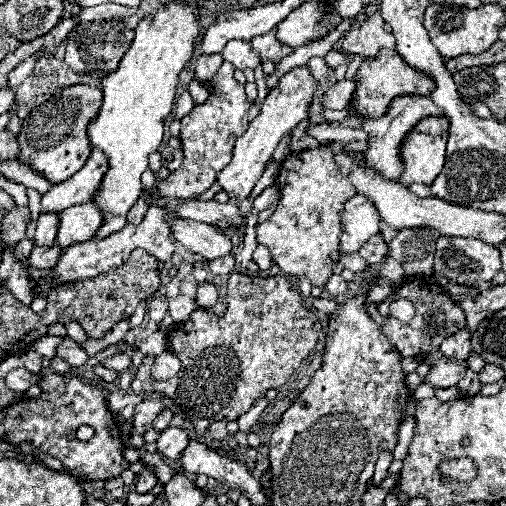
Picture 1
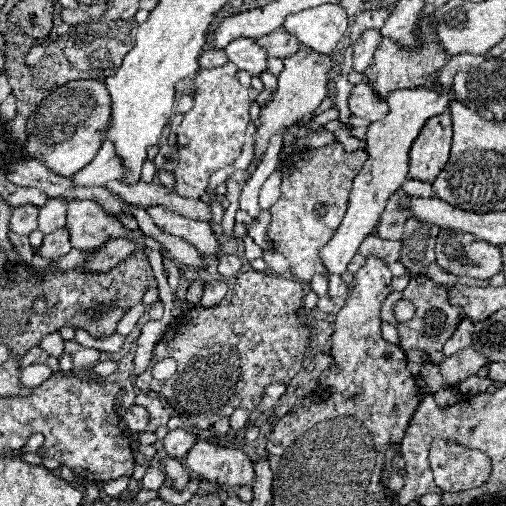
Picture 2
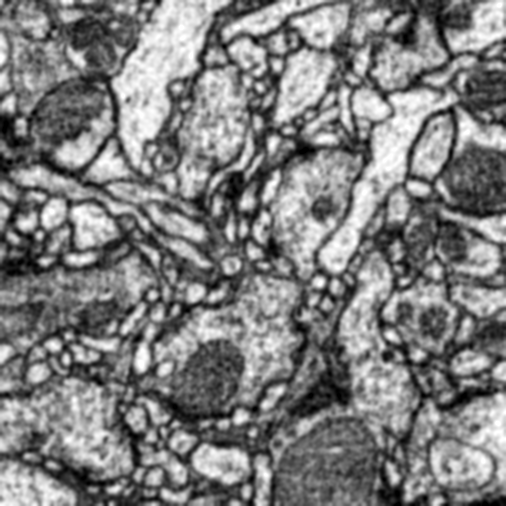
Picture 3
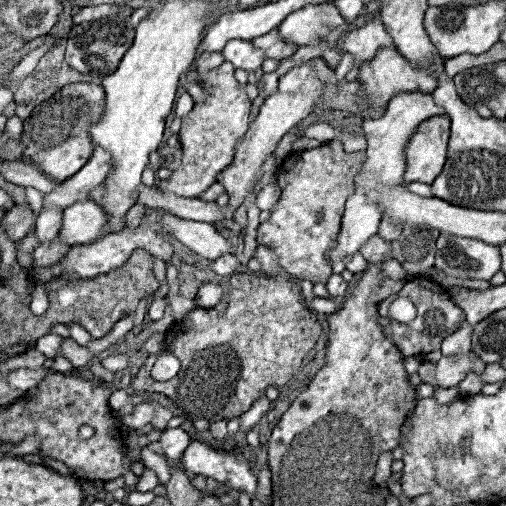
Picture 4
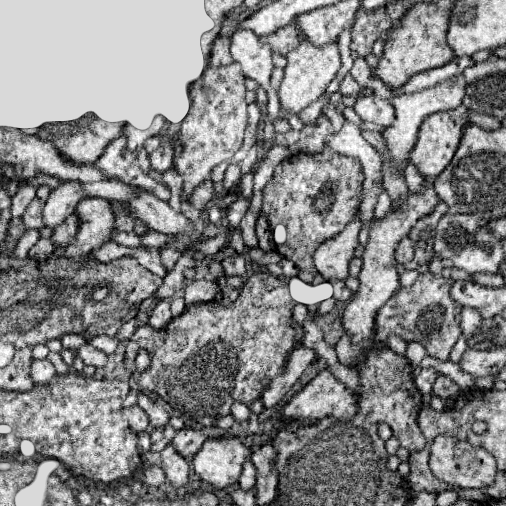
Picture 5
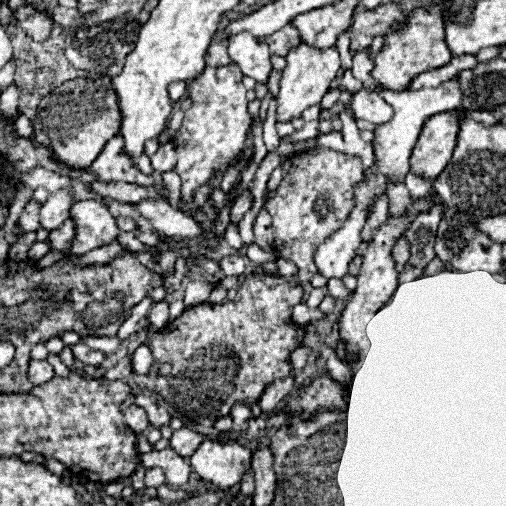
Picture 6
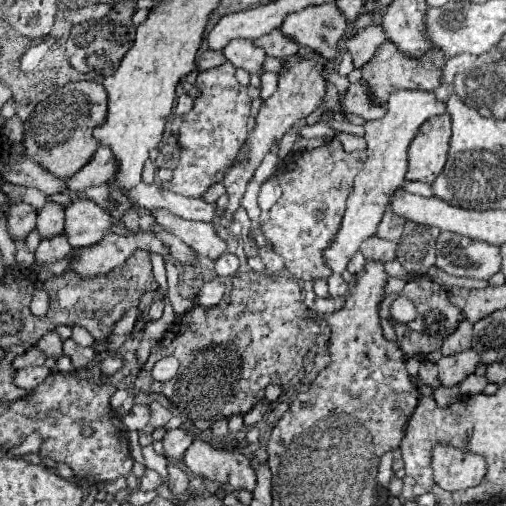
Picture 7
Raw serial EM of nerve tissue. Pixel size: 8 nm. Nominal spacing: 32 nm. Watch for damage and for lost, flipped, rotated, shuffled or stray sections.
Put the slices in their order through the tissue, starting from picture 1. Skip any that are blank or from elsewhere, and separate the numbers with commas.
1, 4, 7, 2, 3, 6, 5

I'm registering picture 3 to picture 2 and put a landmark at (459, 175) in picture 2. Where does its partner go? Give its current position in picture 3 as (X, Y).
(459, 175)

